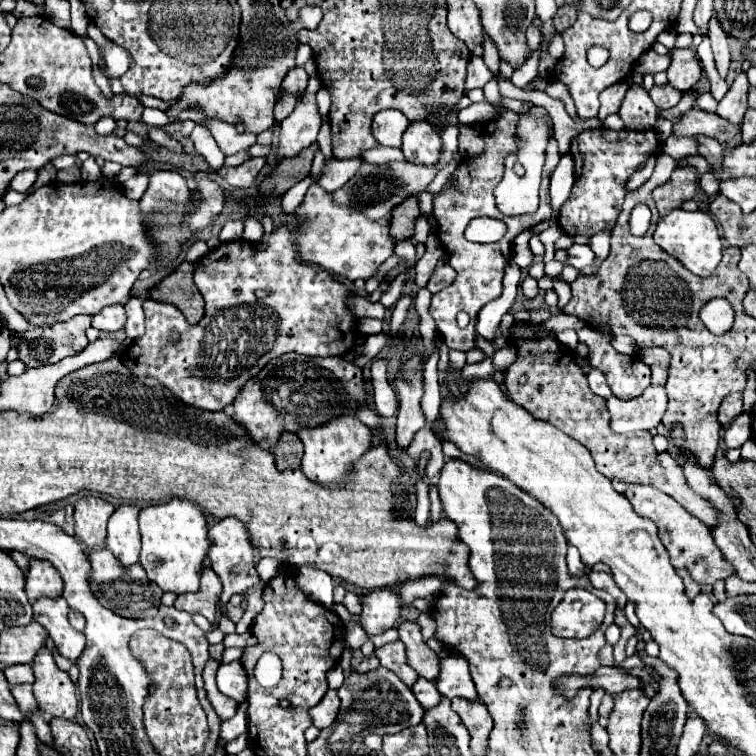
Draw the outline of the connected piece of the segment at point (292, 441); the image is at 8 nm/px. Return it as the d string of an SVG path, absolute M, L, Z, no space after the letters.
M284 433L280 435L278 445L272 449L276 467L280 471L284 469L298 469L302 461L302 441L294 433Z

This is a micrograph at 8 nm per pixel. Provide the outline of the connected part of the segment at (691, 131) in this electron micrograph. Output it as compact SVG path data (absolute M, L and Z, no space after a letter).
M692 107L680 123L674 125L682 135L692 137L692 135L708 135L718 139L720 143L732 141L740 133L740 125L732 125L730 121L724 121L724 117L716 113L702 111L698 107Z

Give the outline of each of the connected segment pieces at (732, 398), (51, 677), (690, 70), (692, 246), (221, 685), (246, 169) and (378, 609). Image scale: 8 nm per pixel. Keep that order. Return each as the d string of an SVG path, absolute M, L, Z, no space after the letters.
M738 393L738 395L728 395L728 397L724 397L724 401L722 401L722 405L720 405L720 409L718 409L718 421L722 423L722 425L726 425L726 423L732 423L738 415L742 415L744 413L744 407L742 407L742 393Z
M46 647L38 651L32 669L36 675L34 697L38 707L52 717L74 719L78 713L76 685L70 681L66 671L58 669L52 653Z
M672 49L670 51L670 67L668 67L668 83L686 93L692 89L702 77L702 65L696 57L694 49Z
M676 209L668 213L658 221L658 227L654 231L654 241L666 253L682 261L686 269L690 269L694 275L700 275L700 277L710 277L722 259L722 243L720 243L716 223L708 213L702 213L702 211L690 213L684 209Z
M240 661L220 665L218 673L216 673L216 684L220 693L232 697L238 703L245 700L248 681L246 681L246 673L244 673Z
M254 157L254 159L244 161L238 167L224 167L220 171L216 171L216 173L230 187L234 187L234 189L248 189L252 185L256 173L262 169L264 163L266 163L266 157Z
M372 589L372 593L362 595L362 613L360 613L360 625L368 635L378 635L396 625L400 617L400 599L392 589Z

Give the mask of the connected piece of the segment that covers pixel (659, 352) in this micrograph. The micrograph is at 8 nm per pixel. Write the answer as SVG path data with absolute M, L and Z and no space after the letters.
M642 349L640 357L652 369L652 383L654 385L664 385L668 381L668 365L670 365L668 351L666 349Z

